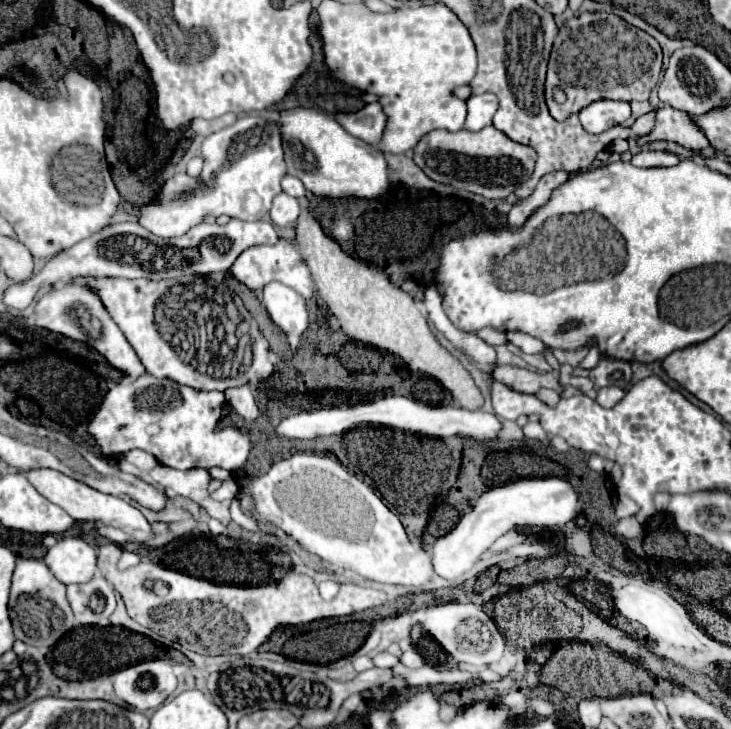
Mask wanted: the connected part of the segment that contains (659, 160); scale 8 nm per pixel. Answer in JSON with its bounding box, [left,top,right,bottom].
[632,152,680,168]

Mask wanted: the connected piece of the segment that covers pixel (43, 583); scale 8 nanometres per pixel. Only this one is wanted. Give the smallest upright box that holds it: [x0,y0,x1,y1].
[10,560,74,646]

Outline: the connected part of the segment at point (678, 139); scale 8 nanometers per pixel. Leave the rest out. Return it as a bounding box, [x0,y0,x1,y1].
[638,106,708,150]

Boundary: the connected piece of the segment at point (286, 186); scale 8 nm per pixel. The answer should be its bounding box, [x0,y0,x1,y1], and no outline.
[282,176,308,198]

